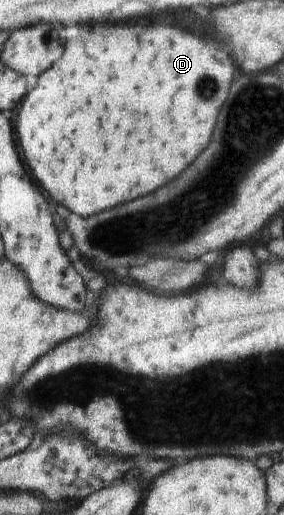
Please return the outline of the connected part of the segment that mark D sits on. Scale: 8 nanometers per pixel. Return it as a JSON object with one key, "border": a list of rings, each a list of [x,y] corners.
{"border":[[[71,25],[67,29],[65,55],[39,76],[36,86],[20,103],[16,127],[25,159],[31,167],[31,173],[55,203],[71,209],[73,213],[77,213],[81,217],[87,217],[87,215],[99,213],[101,209],[111,209],[119,203],[127,203],[137,197],[143,197],[143,195],[155,191],[157,187],[173,181],[207,147],[211,133],[215,129],[217,113],[219,113],[223,101],[227,99],[227,93],[229,93],[237,74],[236,65],[232,62],[230,55],[223,51],[221,43],[212,38],[209,41],[208,37],[205,41],[181,27],[171,27],[171,25],[95,25],[93,29],[87,29],[87,27]]]}

